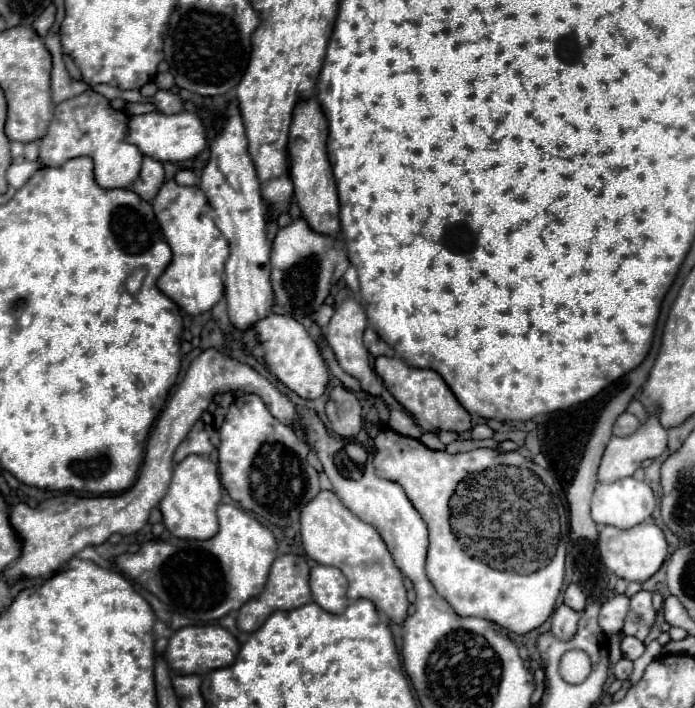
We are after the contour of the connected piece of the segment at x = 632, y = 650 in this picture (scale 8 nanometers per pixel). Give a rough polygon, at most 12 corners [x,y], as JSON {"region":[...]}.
{"region":[[636,637],[622,639],[622,653],[632,661],[646,645]]}

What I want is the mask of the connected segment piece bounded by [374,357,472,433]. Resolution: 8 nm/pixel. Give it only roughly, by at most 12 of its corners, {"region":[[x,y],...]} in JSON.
{"region":[[376,357],[386,389],[432,433],[472,429],[436,371]]}

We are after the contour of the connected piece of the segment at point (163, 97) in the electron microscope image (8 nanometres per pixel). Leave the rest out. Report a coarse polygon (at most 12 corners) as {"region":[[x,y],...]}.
{"region":[[158,91],[152,103],[168,115],[180,113],[182,99],[172,91]]}

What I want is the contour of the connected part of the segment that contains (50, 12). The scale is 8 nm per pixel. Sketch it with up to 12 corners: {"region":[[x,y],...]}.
{"region":[[56,7],[46,11],[34,21],[34,29],[40,37],[48,33],[54,23]]}

